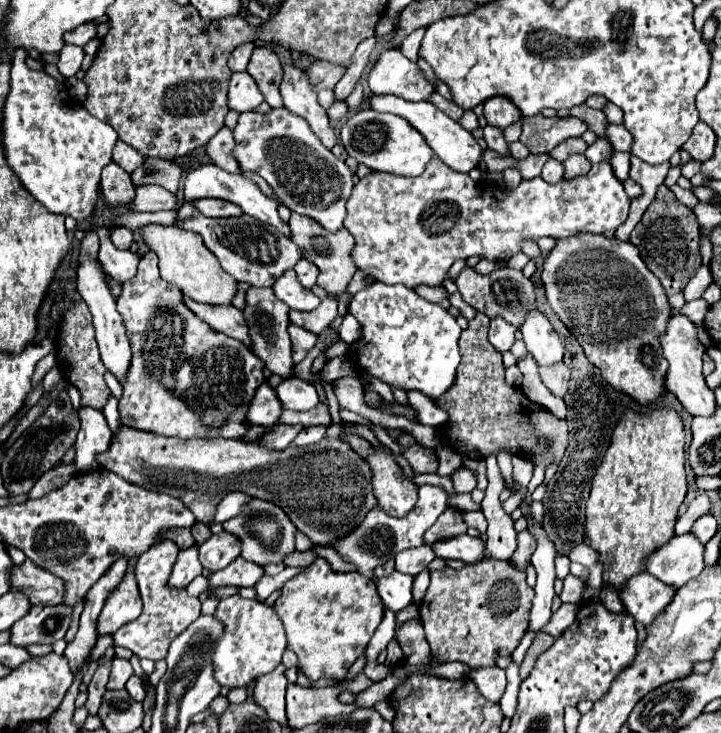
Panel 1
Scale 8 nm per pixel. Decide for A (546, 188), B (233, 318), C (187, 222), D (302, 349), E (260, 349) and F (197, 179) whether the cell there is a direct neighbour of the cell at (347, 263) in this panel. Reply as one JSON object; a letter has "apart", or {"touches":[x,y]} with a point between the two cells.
{"A":{"touches":[353,248]},"B":"apart","C":{"touches":[298,246]},"D":"apart","E":"apart","F":{"touches":[290,229]}}

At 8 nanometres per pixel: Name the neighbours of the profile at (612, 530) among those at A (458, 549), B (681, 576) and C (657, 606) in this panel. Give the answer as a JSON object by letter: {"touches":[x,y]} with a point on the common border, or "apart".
{"A":"apart","B":{"touches":[654,550]},"C":{"touches":[630,575]}}

